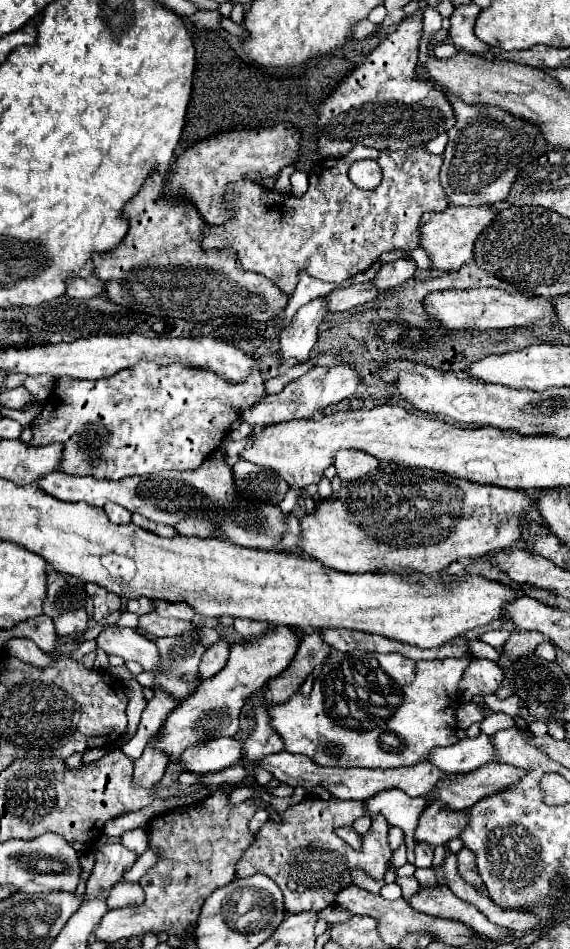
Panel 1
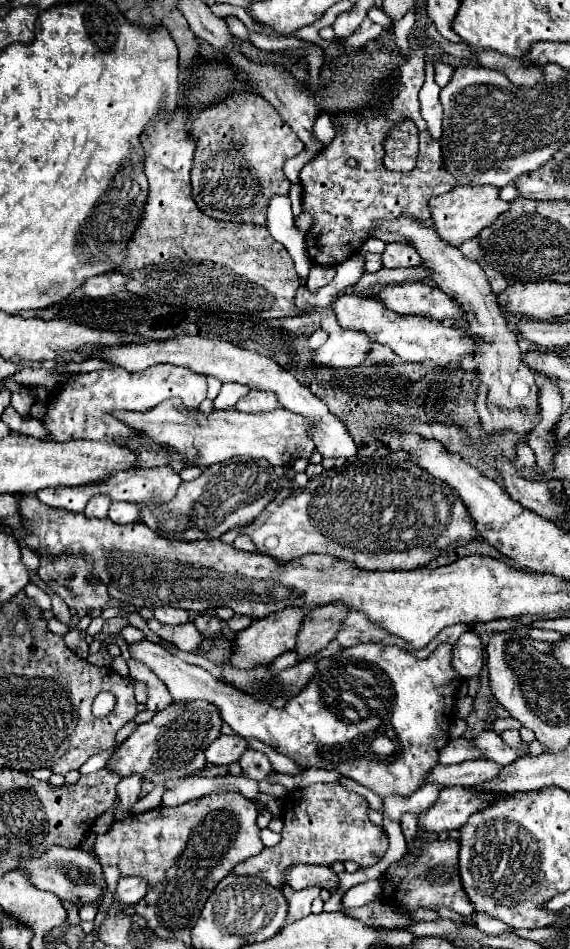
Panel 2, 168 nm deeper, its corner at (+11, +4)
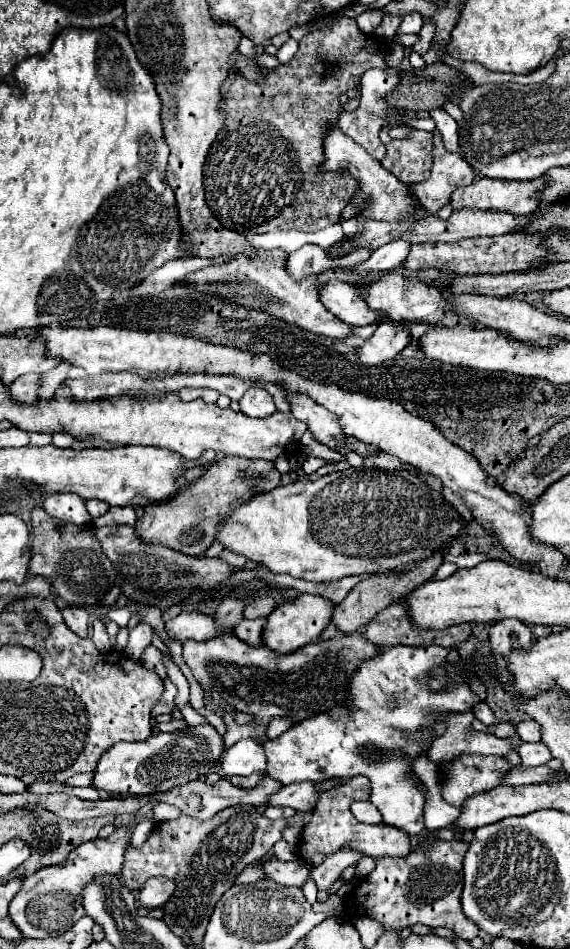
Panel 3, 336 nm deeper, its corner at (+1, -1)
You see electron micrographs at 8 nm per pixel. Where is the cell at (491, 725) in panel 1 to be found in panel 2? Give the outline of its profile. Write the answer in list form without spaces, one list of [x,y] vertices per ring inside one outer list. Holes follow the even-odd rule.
[[[497,718],[495,722],[493,722],[493,730],[497,732],[497,734],[501,734],[503,730],[507,730],[507,728],[521,728],[521,724],[515,720],[515,718]]]

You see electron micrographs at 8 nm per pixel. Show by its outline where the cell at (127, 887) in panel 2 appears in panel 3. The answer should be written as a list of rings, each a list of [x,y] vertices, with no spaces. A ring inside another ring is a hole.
[[[153,877],[149,879],[141,893],[139,893],[139,901],[143,907],[155,909],[155,907],[163,907],[175,893],[175,881],[167,879],[167,877]]]

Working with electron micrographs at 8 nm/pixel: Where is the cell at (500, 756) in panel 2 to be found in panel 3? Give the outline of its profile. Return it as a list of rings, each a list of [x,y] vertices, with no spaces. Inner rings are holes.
[[[541,741],[539,743],[521,743],[519,755],[523,759],[523,765],[527,765],[527,767],[545,765],[551,759],[551,751]]]

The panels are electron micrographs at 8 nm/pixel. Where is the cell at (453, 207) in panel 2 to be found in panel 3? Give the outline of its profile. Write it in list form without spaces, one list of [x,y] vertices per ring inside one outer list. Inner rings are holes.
[[[481,177],[467,187],[453,191],[453,209],[473,205],[475,209],[507,209],[509,213],[533,213],[539,207],[537,193],[545,189],[545,177],[531,181],[507,181]]]

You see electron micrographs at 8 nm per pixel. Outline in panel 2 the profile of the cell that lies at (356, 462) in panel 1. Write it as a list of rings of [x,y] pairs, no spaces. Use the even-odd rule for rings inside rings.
[[[183,334],[183,336],[175,336],[169,340],[149,340],[149,342],[131,342],[131,344],[117,344],[117,346],[93,346],[87,344],[81,348],[81,352],[85,352],[89,358],[99,358],[103,362],[109,362],[113,366],[121,366],[129,372],[139,372],[145,370],[153,364],[161,364],[161,362],[169,362],[175,366],[183,366],[183,368],[191,368],[197,374],[205,374],[205,376],[215,376],[221,382],[239,382],[239,384],[247,384],[249,388],[257,388],[257,390],[271,390],[277,394],[277,400],[283,408],[305,416],[313,428],[311,428],[311,438],[317,446],[317,452],[323,458],[355,458],[357,456],[357,446],[353,442],[353,438],[349,436],[345,424],[333,416],[327,406],[315,398],[315,394],[301,386],[297,382],[297,378],[283,370],[275,360],[265,358],[257,352],[249,352],[243,348],[233,346],[231,342],[221,342],[221,340],[211,340],[211,338],[203,338],[203,336],[191,336],[191,334]]]

